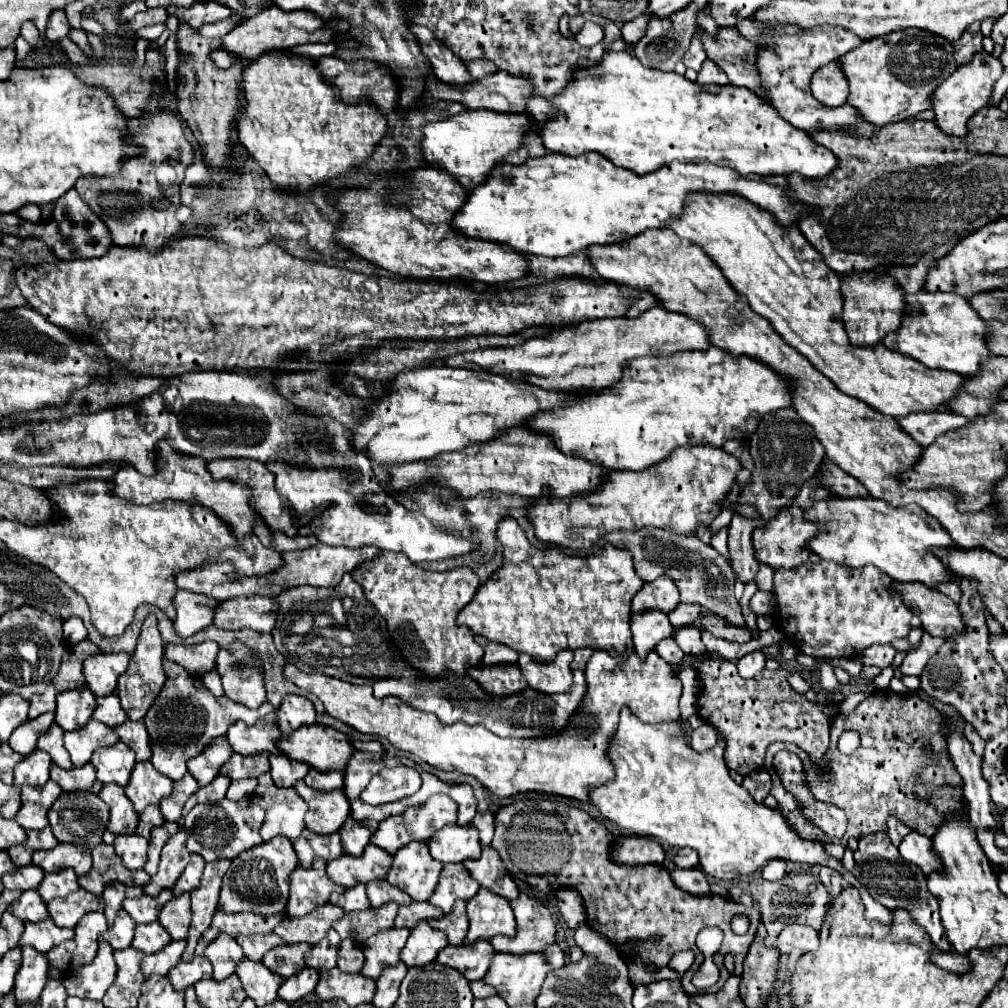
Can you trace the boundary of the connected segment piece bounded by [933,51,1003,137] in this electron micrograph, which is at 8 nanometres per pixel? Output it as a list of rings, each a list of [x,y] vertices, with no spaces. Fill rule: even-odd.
[[[979,51],[973,55],[973,59],[961,67],[957,67],[957,71],[945,79],[937,91],[933,93],[933,111],[935,111],[935,123],[947,133],[947,135],[957,135],[957,137],[965,137],[969,133],[969,119],[981,111],[985,105],[989,105],[991,93],[993,93],[993,85],[995,81],[1001,77],[1003,65],[997,57],[993,57],[991,53]]]

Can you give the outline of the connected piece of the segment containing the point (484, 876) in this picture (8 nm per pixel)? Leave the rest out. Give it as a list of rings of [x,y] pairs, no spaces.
[[[485,847],[479,859],[467,859],[465,869],[469,871],[469,875],[485,889],[513,901],[519,897],[519,889],[513,883],[511,875],[507,873],[507,869],[503,867],[503,861],[499,857],[499,853],[491,847]]]

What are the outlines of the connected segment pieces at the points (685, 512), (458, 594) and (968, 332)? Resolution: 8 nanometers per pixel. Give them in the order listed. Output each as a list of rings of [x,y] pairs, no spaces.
[[[679,447],[661,467],[649,467],[649,471],[639,473],[613,473],[609,487],[603,487],[589,499],[553,499],[543,495],[533,511],[529,511],[529,517],[533,517],[537,539],[583,551],[611,531],[659,527],[677,535],[693,535],[701,527],[709,529],[725,495],[735,485],[739,469],[739,459],[719,447]]]
[[[381,550],[375,559],[359,565],[353,569],[353,579],[363,587],[363,593],[369,603],[377,607],[381,617],[385,617],[389,633],[397,647],[401,649],[401,655],[417,669],[421,669],[427,677],[445,677],[445,669],[451,669],[453,673],[463,675],[465,663],[477,665],[483,657],[483,647],[475,643],[473,633],[469,627],[459,627],[455,623],[457,613],[473,599],[479,587],[479,577],[473,569],[451,569],[451,571],[425,571],[412,563],[405,555]]]
[[[921,291],[917,295],[907,295],[907,303],[913,307],[921,307],[923,315],[905,317],[897,335],[885,337],[885,347],[909,355],[921,361],[925,367],[947,369],[959,375],[975,375],[981,371],[983,361],[993,357],[987,343],[987,323],[979,317],[979,313],[971,307],[969,299],[955,293],[927,293]]]

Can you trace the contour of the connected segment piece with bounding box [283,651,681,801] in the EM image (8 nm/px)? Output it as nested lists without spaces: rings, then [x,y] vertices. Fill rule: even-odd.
[[[595,651],[585,669],[589,683],[585,703],[561,735],[545,739],[503,739],[487,731],[483,725],[441,725],[433,713],[417,711],[399,697],[375,699],[373,689],[367,685],[353,685],[323,673],[303,673],[289,663],[283,667],[283,677],[293,681],[297,687],[315,693],[323,701],[325,711],[337,721],[347,723],[359,733],[387,737],[395,749],[417,755],[441,771],[473,775],[499,797],[541,791],[579,801],[589,801],[589,789],[613,779],[613,767],[609,767],[609,761],[605,759],[605,747],[609,745],[613,727],[617,727],[621,705],[637,711],[639,719],[677,721],[677,701],[681,695],[681,683],[675,679],[673,667],[665,663],[657,651],[651,651],[645,659],[639,659],[635,651],[621,657],[613,657],[607,651]]]

